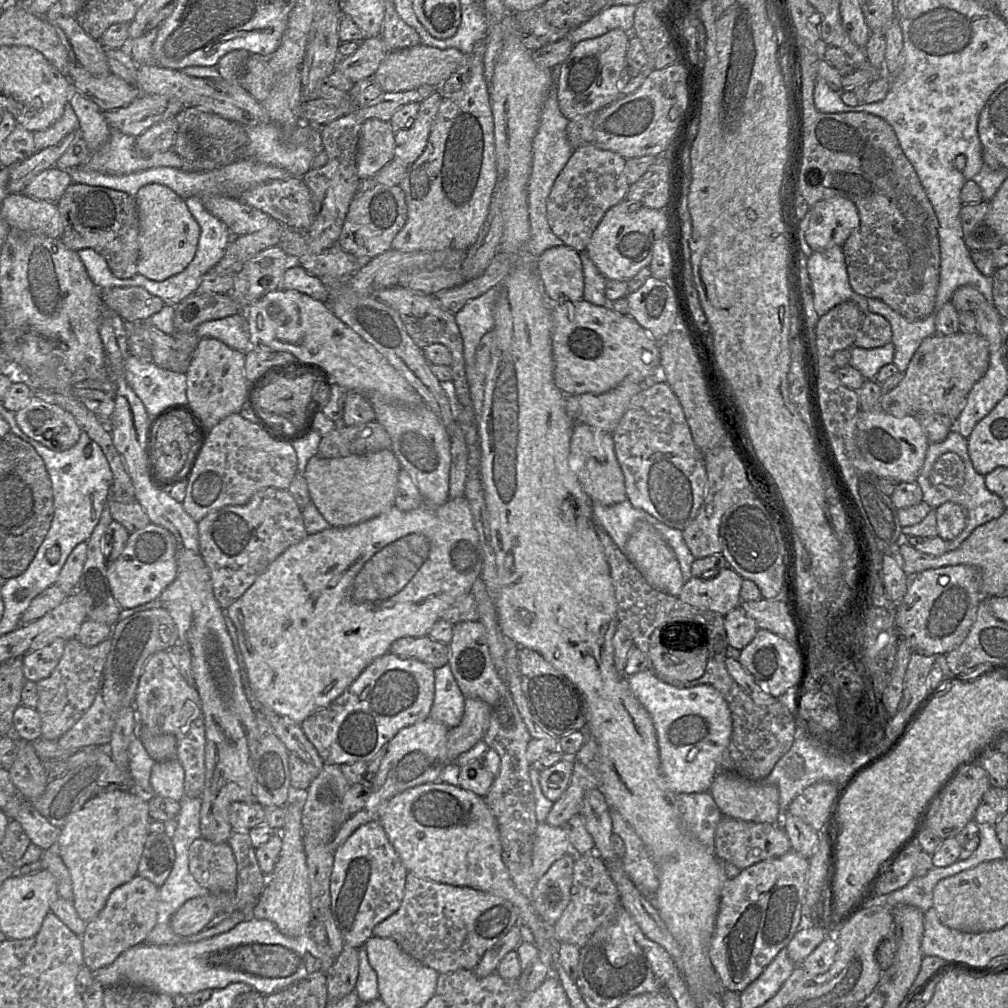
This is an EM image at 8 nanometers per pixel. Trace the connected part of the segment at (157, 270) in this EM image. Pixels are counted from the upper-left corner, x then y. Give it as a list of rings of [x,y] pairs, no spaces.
[[[149,184],[141,187],[135,200],[139,218],[137,274],[150,280],[164,281],[180,273],[192,261],[200,228],[189,212],[185,200],[164,185]]]

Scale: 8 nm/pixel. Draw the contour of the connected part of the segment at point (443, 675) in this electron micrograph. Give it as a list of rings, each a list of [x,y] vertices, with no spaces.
[[[449,665],[434,669],[434,700],[429,713],[430,719],[441,722],[448,729],[457,726],[464,714],[465,697],[460,691]]]

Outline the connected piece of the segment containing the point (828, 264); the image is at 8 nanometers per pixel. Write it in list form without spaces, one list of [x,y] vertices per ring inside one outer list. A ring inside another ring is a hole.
[[[841,246],[814,252],[808,257],[807,270],[814,292],[814,307],[819,317],[847,301],[856,302],[861,311],[868,313],[868,299],[855,293],[849,284]]]

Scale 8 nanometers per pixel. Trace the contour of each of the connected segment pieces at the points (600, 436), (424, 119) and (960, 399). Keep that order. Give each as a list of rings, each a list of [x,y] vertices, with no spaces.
[[[586,424],[576,425],[571,439],[569,467],[594,505],[611,506],[627,499],[624,474],[616,457],[613,434]]]
[[[435,90],[419,103],[418,113],[410,125],[394,134],[395,146],[393,160],[400,160],[409,167],[423,153],[441,100],[442,98],[439,92]]]
[[[959,331],[949,336],[927,337],[914,353],[899,384],[881,397],[879,409],[897,418],[937,413],[956,421],[969,392],[988,367],[988,342],[979,333]]]

